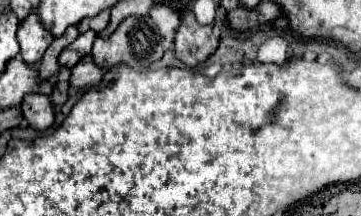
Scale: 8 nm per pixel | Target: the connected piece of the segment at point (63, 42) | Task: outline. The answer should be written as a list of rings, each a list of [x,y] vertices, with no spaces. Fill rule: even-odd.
[[[70,27],[62,37],[54,39],[54,43],[48,47],[48,51],[44,53],[44,57],[40,61],[40,67],[38,67],[38,77],[40,79],[52,79],[58,73],[56,59],[62,53],[62,49],[66,49],[76,37],[78,37],[78,29],[76,27]]]

